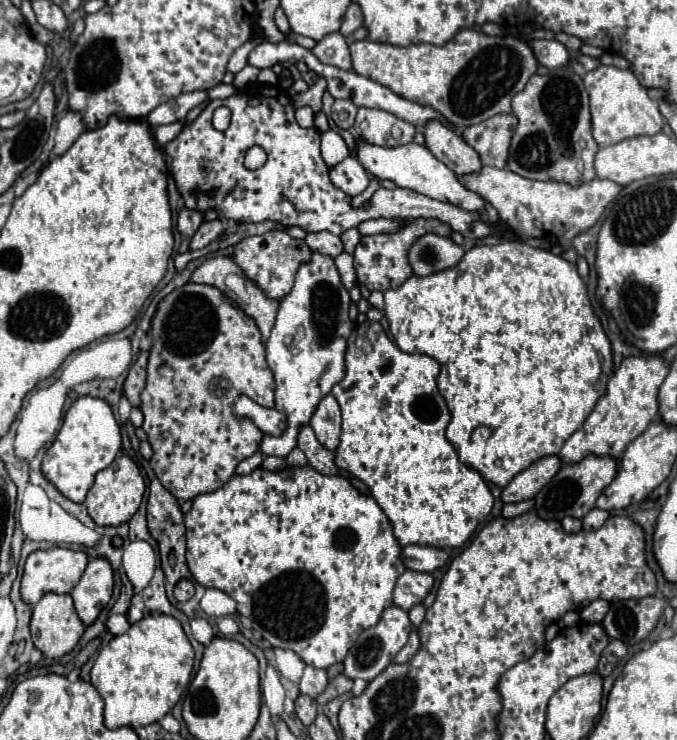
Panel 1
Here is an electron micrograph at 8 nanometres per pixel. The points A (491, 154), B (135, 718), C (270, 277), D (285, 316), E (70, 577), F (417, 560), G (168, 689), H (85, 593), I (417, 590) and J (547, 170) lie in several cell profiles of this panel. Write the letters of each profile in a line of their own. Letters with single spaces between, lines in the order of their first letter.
A
B G
C
D
E
F
H
I
J

